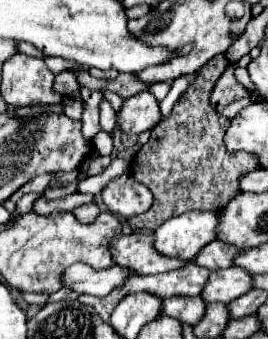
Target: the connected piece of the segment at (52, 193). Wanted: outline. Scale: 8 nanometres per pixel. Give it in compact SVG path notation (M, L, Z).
M74 181L70 183L66 187L48 187L43 192L43 195L47 199L58 199L65 197L69 194L73 194L77 191L77 185L79 184L79 181Z

